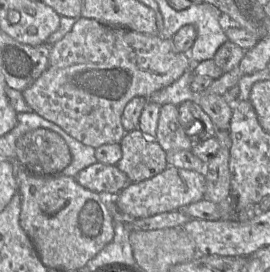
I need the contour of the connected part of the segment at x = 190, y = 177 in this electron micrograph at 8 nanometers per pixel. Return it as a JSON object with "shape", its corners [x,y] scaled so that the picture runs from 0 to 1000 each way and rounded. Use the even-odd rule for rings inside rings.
{"shape":[[[622,607],[604,632],[556,658],[519,669],[478,669],[426,721],[426,750],[470,801],[511,805],[674,768],[752,732],[756,710],[756,636]]]}

